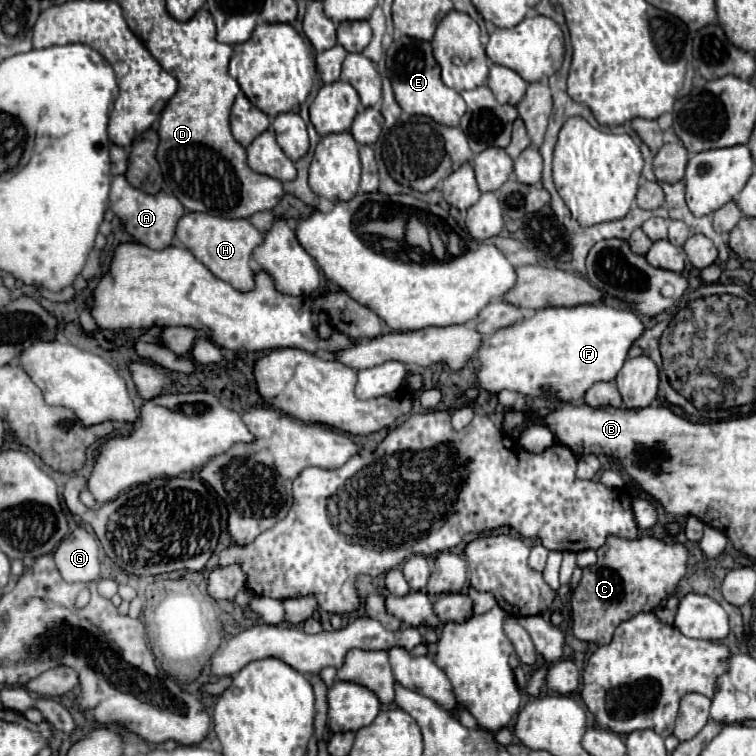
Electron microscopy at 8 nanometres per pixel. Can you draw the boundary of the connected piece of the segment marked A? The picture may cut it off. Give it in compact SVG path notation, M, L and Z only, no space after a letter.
M116 175L112 179L112 189L110 189L110 209L122 219L126 225L126 231L142 245L150 249L164 249L172 243L174 229L178 219L184 215L184 207L174 195L166 195L160 191L158 195L148 195L142 193L140 189L132 187L124 175Z

